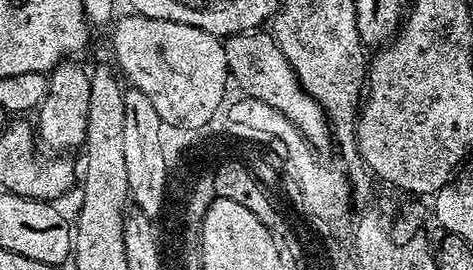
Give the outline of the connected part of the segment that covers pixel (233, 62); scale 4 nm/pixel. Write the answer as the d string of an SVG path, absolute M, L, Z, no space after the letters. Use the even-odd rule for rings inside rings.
M262 32L235 33L223 41L223 50L227 60L227 71L232 82L240 85L242 92L253 99L261 99L261 103L269 103L275 107L301 131L308 145L316 151L332 148L333 126L327 113L313 95L299 85L293 67L289 67L289 59L281 51L281 47L273 39L263 41Z

